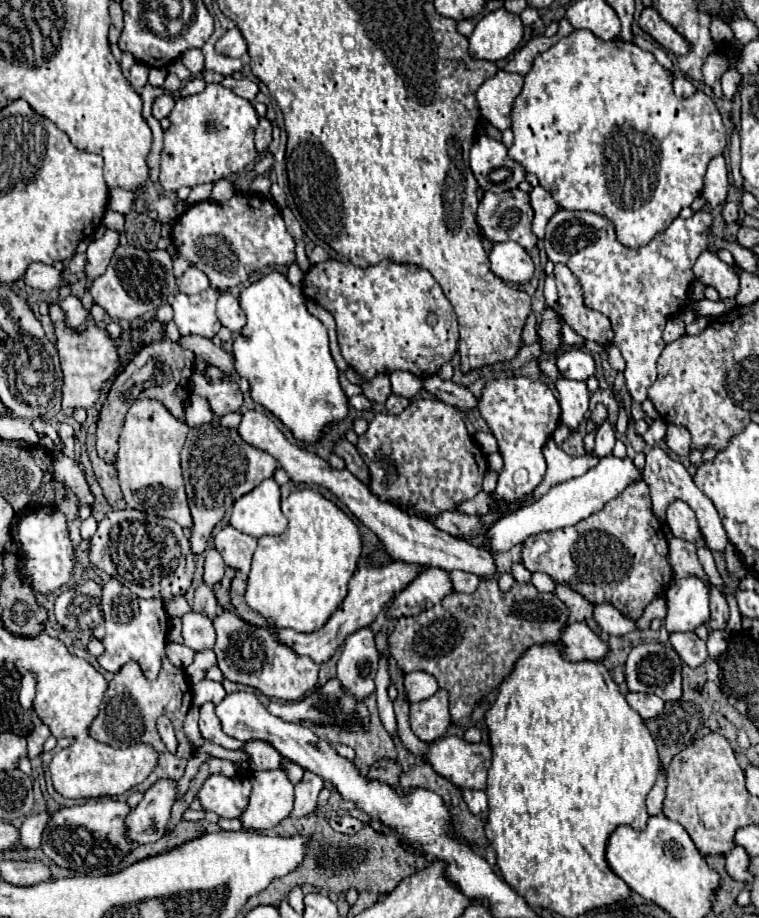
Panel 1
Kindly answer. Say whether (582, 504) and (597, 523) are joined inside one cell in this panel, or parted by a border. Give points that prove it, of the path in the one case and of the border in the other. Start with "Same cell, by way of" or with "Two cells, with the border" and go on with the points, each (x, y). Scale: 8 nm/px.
Two cells, with the border (523, 545), (526, 538), (534, 534), (573, 526), (580, 522), (580, 520), (600, 512), (610, 500), (620, 496), (628, 486), (642, 481)

